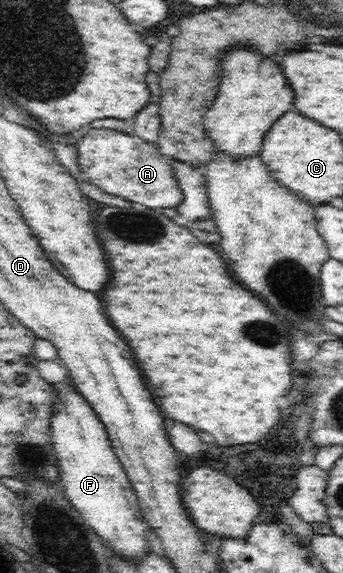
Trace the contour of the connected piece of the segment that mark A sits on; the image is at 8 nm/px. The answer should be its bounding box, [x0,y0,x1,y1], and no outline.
[79,130,183,208]

